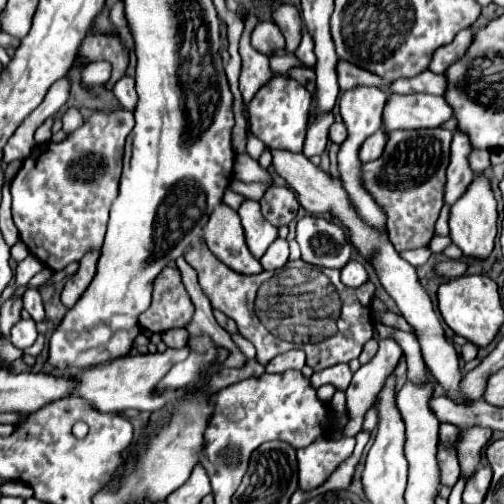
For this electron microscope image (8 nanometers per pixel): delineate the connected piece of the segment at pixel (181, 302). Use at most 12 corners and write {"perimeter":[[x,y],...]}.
{"perimeter":[[176,267],[154,281],[140,325],[152,333],[186,327],[194,305]]}

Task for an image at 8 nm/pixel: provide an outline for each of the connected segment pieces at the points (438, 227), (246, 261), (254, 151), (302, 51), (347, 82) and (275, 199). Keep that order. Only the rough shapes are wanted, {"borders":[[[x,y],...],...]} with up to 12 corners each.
{"borders":[[[444,207],[434,225],[434,235],[448,235],[448,213]],[[218,205],[204,227],[208,249],[242,275],[262,273],[240,217]],[[250,133],[248,155],[258,161],[264,143]],[[304,31],[300,49],[296,57],[306,63],[314,65],[314,41]],[[338,59],[340,91],[356,85],[380,85],[388,91],[378,75],[360,69],[350,61]],[[268,187],[262,215],[276,227],[298,213],[290,187]]]}

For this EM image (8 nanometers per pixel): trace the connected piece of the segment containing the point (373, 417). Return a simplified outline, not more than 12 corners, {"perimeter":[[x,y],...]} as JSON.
{"perimeter":[[376,405],[366,412],[362,431],[371,432],[378,424]]}

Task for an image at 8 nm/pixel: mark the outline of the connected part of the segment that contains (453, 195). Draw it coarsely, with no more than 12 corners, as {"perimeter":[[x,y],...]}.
{"perimeter":[[454,133],[446,169],[444,203],[452,205],[468,187],[468,137]]}

